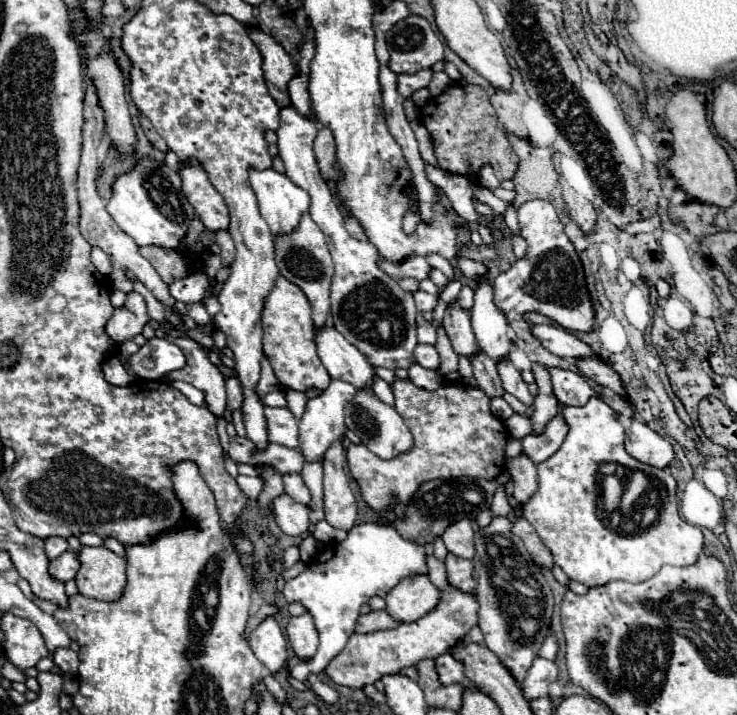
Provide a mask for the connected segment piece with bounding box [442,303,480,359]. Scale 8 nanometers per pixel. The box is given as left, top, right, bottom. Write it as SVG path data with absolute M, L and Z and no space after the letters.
M452 303L446 309L444 315L444 327L448 333L448 339L452 343L452 349L456 355L472 359L474 355L480 353L480 347L476 343L476 337L472 333L472 325L470 325L470 315L456 303Z

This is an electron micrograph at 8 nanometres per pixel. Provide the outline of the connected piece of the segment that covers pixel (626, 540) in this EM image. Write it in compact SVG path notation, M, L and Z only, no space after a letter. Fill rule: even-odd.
M592 397L584 407L564 407L560 405L560 413L566 417L570 425L570 433L562 447L546 461L538 465L538 491L526 501L524 517L534 525L546 547L554 553L554 561L562 571L572 579L588 587L600 587L610 581L628 581L640 583L658 573L662 565L688 567L694 565L704 551L704 535L698 527L688 525L678 515L676 501L676 479L670 469L658 469L646 463L636 461L624 449L624 427L618 419L618 413L610 409L600 397ZM602 463L618 463L628 469L638 469L646 473L648 487L642 497L636 501L636 513L606 513L602 503L602 491L598 489L598 465Z

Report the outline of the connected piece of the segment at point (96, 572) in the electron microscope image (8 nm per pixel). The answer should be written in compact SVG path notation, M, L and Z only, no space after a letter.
M82 547L78 553L82 569L76 583L84 597L118 601L126 587L126 559L106 547Z

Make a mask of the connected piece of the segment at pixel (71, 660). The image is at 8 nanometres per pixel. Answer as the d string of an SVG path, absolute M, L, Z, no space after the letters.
M56 649L56 653L54 653L52 659L54 659L56 667L62 673L74 673L74 675L78 675L80 659L78 659L78 653L74 653L72 649Z

